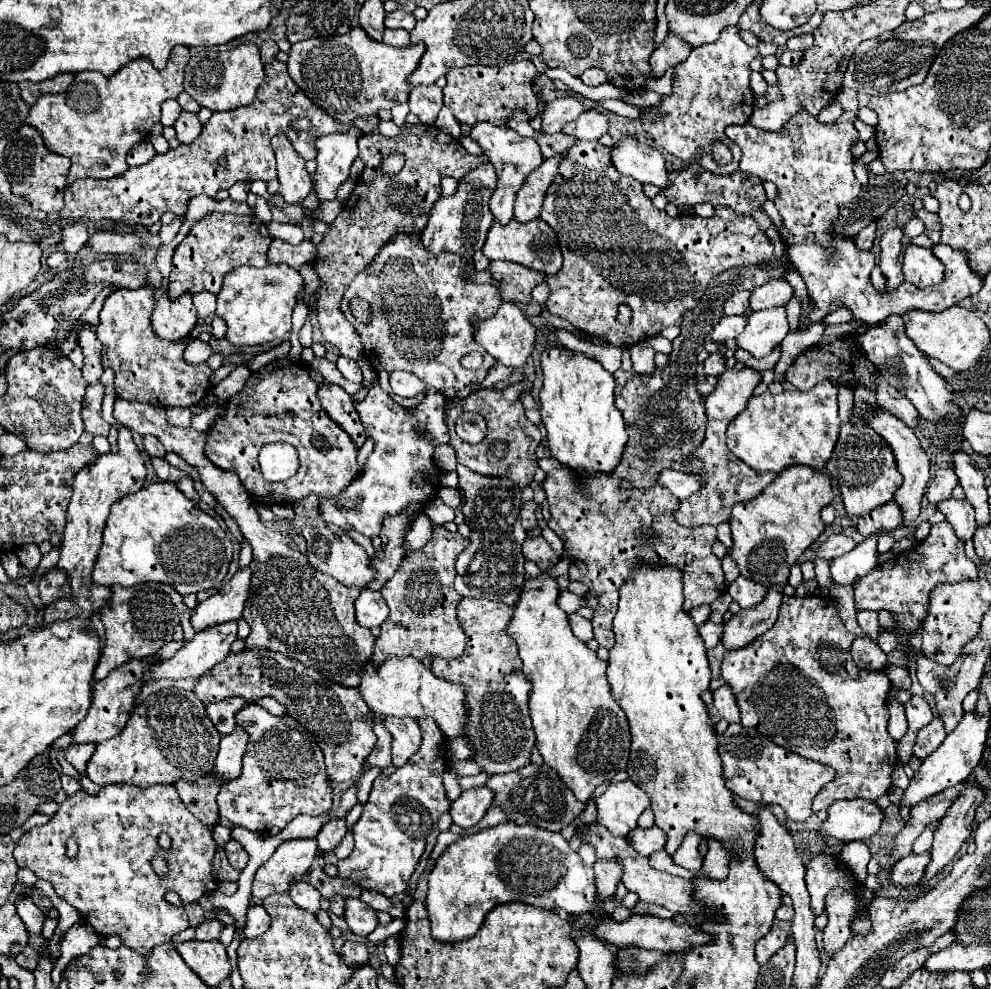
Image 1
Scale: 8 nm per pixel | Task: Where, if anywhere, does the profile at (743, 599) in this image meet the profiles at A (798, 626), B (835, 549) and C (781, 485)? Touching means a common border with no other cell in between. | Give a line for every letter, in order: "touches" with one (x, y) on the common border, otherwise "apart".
A: apart
B: apart
C: touches (753, 580)

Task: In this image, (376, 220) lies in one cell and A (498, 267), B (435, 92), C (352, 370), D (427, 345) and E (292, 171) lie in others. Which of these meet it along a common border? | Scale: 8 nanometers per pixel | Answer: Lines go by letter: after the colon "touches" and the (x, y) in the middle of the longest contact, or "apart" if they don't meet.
A: apart
B: touches (426, 123)
C: touches (348, 357)
D: touches (367, 267)
E: apart

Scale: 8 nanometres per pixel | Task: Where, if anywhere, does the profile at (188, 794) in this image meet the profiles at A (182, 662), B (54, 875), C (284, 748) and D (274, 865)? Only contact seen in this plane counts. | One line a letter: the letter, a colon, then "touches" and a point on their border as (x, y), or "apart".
A: apart
B: touches (188, 810)
C: touches (217, 803)
D: apart

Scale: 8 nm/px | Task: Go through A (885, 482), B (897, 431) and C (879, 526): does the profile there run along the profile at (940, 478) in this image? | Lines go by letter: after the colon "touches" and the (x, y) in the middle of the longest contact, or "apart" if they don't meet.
A: apart
B: touches (928, 483)
C: apart

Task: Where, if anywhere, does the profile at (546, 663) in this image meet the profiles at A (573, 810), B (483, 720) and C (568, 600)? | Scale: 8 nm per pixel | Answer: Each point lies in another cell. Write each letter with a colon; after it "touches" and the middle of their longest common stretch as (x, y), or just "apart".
A: touches (565, 783)
B: touches (523, 674)
C: touches (559, 605)

